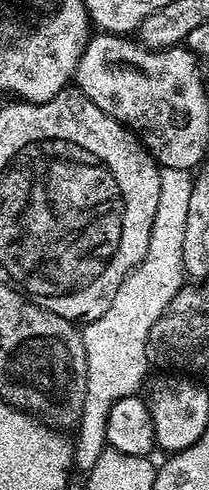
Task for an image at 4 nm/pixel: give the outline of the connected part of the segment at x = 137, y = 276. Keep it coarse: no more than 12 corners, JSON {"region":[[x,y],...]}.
{"region":[[162,168],[145,257],[82,328],[75,467],[148,378],[149,329],[185,285],[192,172]]}

